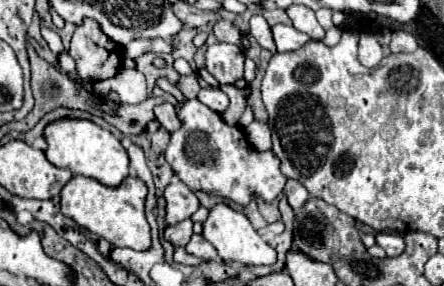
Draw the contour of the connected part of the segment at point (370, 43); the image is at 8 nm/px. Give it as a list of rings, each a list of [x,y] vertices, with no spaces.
[[[363,32],[361,40],[359,40],[359,62],[367,68],[373,68],[381,62],[381,58],[383,58],[383,50],[381,50],[375,34]]]

